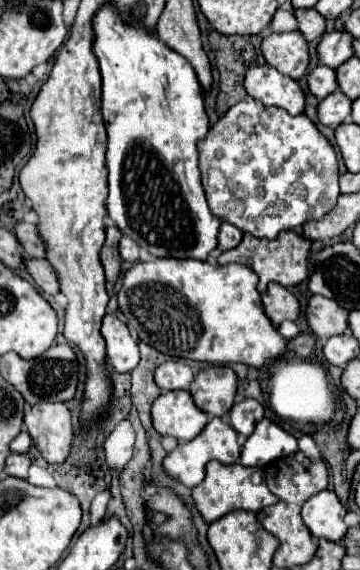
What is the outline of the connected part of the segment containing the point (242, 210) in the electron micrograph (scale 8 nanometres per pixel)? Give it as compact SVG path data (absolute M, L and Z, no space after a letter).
M244 99L236 105L232 105L212 127L210 131L206 133L204 139L198 141L198 151L200 151L200 173L202 173L202 185L206 189L206 199L208 199L208 205L212 209L212 213L220 219L220 221L228 221L232 223L234 227L238 227L242 233L250 233L258 239L276 239L280 231L286 231L286 229L294 229L294 227L300 227L304 225L306 221L314 221L314 219L320 219L324 215L328 215L334 205L336 205L336 199L340 195L340 189L338 189L338 159L336 159L336 153L332 149L332 145L328 143L328 139L316 129L316 125L306 117L306 115L296 115L292 117L290 113L286 113L284 109L280 107L264 107L260 101L254 101L254 99Z

